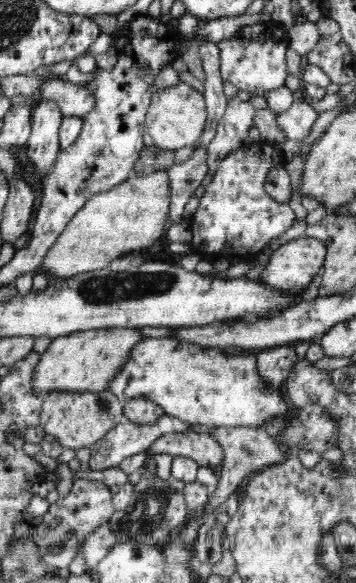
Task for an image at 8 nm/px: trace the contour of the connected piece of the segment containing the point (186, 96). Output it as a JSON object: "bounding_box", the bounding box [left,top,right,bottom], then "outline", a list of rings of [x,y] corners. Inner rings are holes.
{"bounding_box":[144,82,206,152],"outline":[[[180,82],[165,89],[157,89],[152,93],[150,107],[144,117],[146,135],[160,149],[175,152],[193,146],[206,125],[205,97],[185,82]]]}

